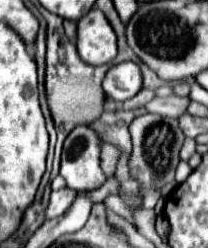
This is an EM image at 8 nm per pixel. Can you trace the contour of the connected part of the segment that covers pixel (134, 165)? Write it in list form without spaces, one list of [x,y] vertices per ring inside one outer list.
[[[143,113],[133,119],[129,125],[131,139],[133,139],[133,151],[129,155],[129,175],[139,181],[139,191],[141,191],[141,203],[145,209],[153,209],[157,199],[161,197],[161,189],[175,181],[175,169],[179,159],[179,151],[183,147],[185,135],[179,129],[177,119],[173,117],[163,117],[163,115],[153,115],[153,113]]]

